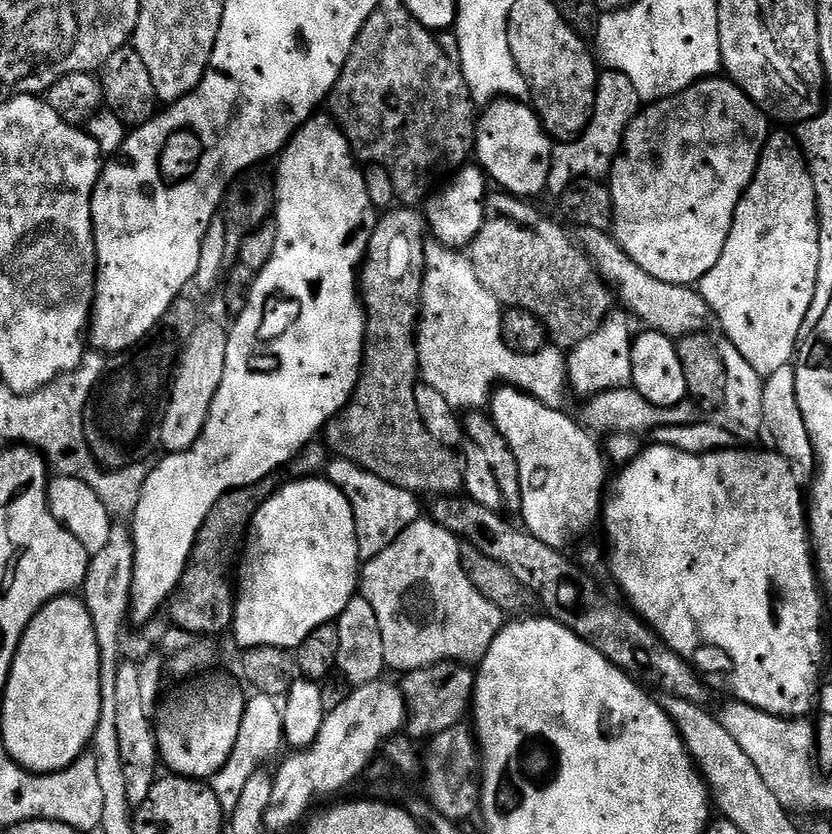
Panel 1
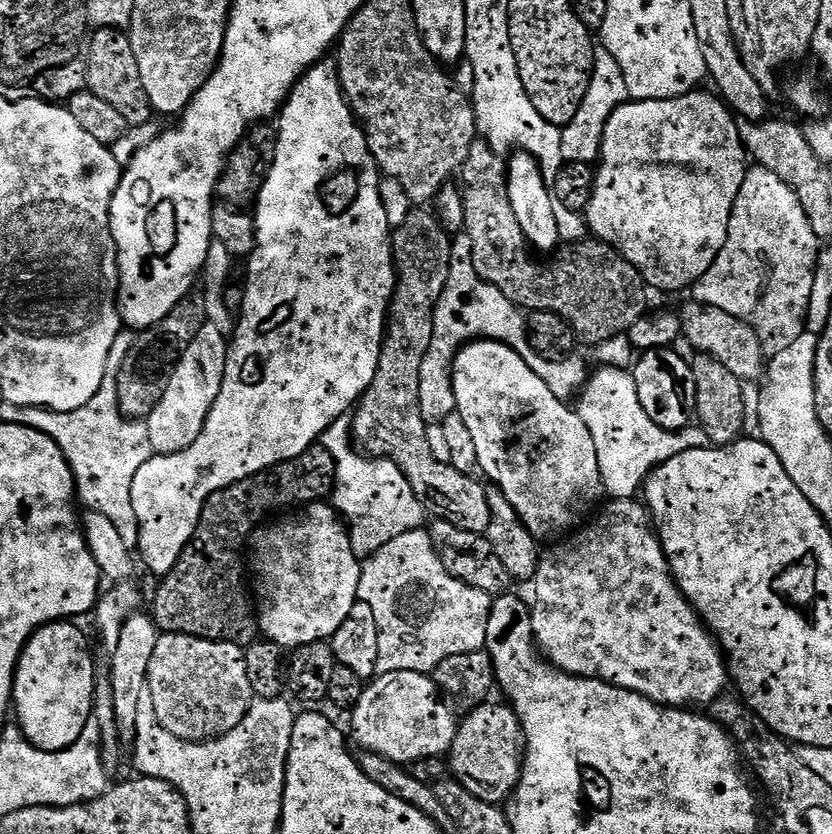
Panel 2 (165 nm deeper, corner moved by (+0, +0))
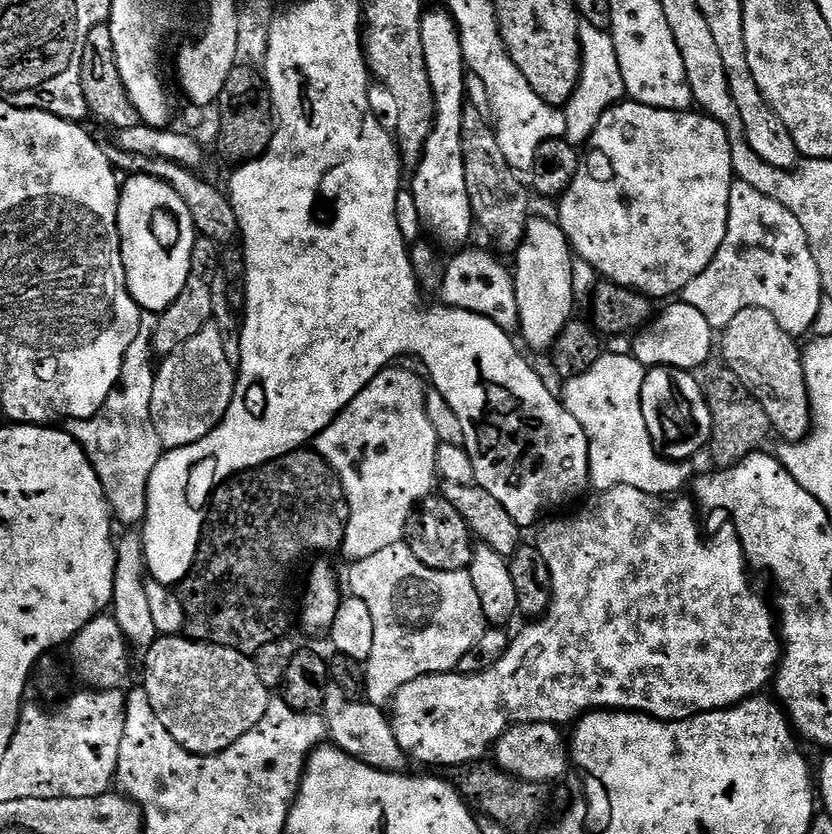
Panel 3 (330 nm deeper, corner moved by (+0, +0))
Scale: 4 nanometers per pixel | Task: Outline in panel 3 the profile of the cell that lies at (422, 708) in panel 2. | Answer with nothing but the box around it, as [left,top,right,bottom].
[390,485,782,766]

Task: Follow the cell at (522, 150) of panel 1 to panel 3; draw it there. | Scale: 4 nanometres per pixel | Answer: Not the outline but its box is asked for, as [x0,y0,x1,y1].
[514,219,577,353]

